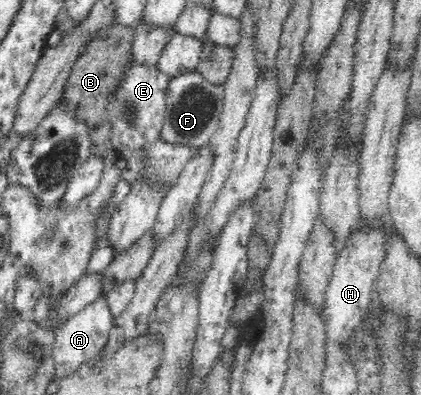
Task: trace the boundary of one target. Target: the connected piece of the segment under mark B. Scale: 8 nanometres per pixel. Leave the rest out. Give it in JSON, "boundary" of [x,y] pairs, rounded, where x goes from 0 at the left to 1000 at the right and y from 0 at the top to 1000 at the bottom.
{"boundary":[[[266,61],[257,66],[235,99],[219,99],[214,111],[204,111],[204,129],[176,157],[171,180],[159,200],[147,246],[140,256],[185,304],[209,319],[211,344],[216,347],[214,387],[233,397],[249,397],[268,380],[261,357],[264,314],[252,284],[254,246],[271,235],[278,215],[297,192],[297,175],[309,157],[318,157],[314,134],[314,96],[318,94],[318,66]]]}

